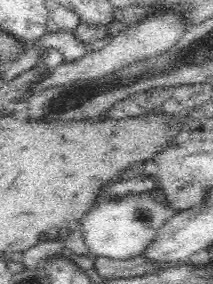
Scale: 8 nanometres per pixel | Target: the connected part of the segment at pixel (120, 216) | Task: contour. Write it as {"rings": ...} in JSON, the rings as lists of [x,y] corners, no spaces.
{"rings":[[[144,192],[98,200],[83,215],[79,228],[86,247],[93,255],[123,260],[140,256],[169,218],[166,207]]]}

